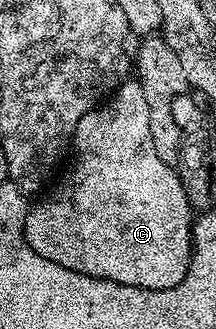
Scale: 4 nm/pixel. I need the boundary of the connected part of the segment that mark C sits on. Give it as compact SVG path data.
M122 79L108 99L79 118L73 131L71 156L72 152L73 165L66 170L65 177L42 200L28 205L25 240L31 250L67 270L139 286L143 290L179 286L193 259L195 210L187 202L176 167L155 154L155 142L151 142L151 110L147 110L147 98L138 80Z

